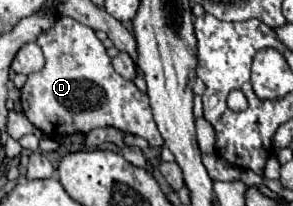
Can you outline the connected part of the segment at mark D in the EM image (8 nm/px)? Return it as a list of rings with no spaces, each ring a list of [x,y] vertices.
[[[61,16],[49,32],[37,38],[37,44],[45,54],[45,66],[27,78],[21,88],[21,106],[23,114],[43,134],[65,138],[71,134],[89,134],[95,128],[117,128],[145,138],[151,148],[163,146],[147,94],[141,94],[135,84],[113,70],[105,46],[89,26]]]

